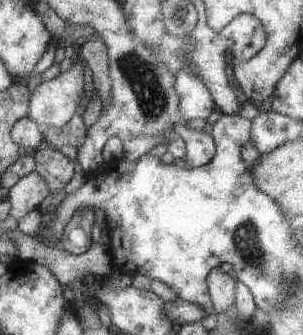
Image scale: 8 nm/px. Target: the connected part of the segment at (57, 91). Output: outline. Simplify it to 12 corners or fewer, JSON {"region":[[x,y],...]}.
{"region":[[85,64],[41,82],[27,116],[43,129],[66,125],[86,90]]}

